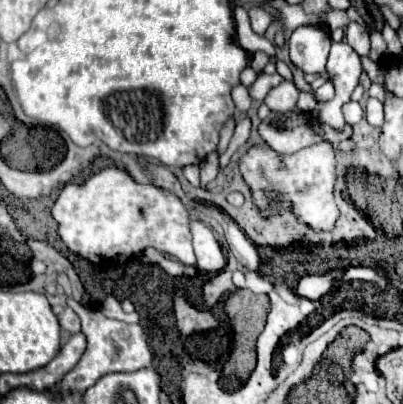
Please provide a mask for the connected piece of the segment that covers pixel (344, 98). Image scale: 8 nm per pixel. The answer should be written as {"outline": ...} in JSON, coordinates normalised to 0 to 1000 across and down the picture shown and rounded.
{"outline":[[[829,104],[819,139],[814,139],[814,163],[809,163],[809,193],[829,208],[834,238],[814,262],[829,267],[804,267],[804,277],[839,277],[839,267],[868,248],[868,238],[893,198],[898,183],[898,158],[888,134],[878,134],[873,114],[864,104]]]}

